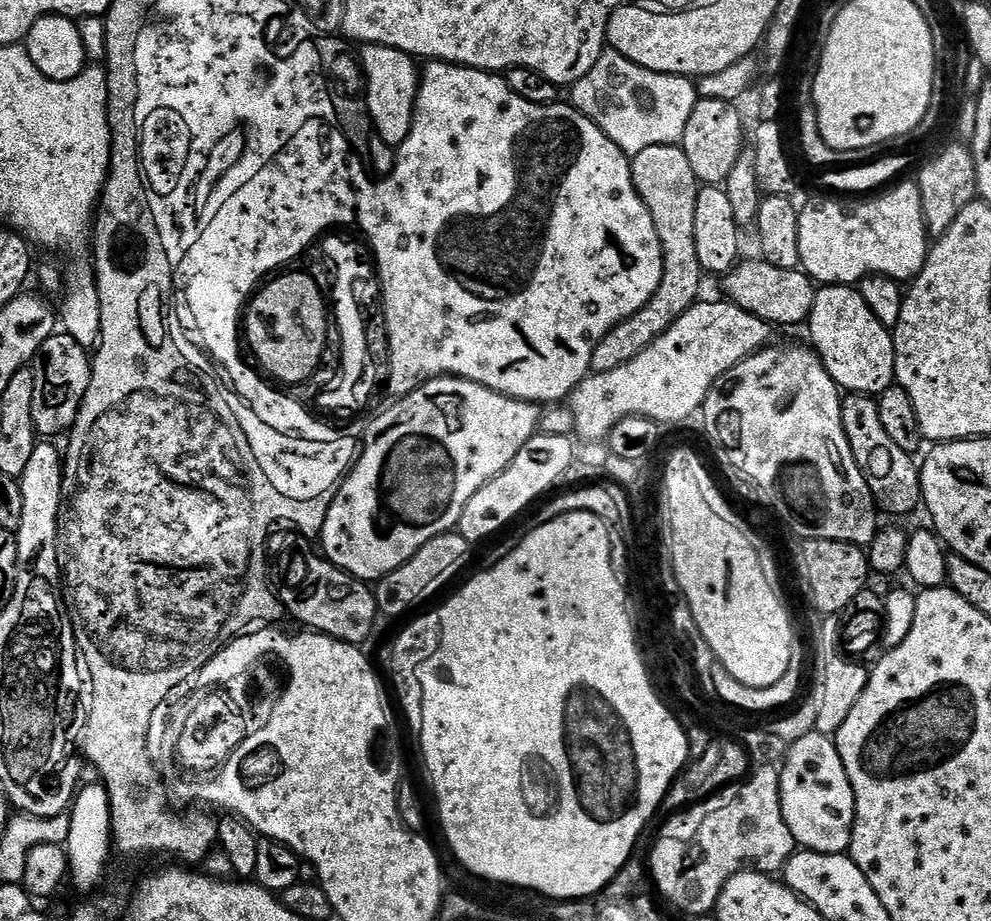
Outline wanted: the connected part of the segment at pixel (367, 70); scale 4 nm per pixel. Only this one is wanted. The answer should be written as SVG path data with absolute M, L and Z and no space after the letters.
M366 44L359 50L361 52L358 52L358 59L366 81L368 120L376 127L375 135L380 136L382 142L399 146L412 129L412 113L416 111L421 69L413 57L397 48L381 44Z

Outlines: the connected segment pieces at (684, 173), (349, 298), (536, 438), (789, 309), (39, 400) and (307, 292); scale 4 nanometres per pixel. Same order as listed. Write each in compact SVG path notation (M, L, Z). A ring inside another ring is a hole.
M667 144L649 146L631 157L631 161L632 181L646 210L650 210L650 218L654 218L654 230L658 230L658 242L664 255L664 273L654 298L650 298L645 308L614 326L600 339L592 355L592 372L618 370L618 366L642 354L642 350L650 347L687 308L697 303L699 296L696 295L700 292L702 269L694 238L694 210L698 206L702 185L694 170L690 170L690 158L686 158L683 147Z
M334 232L327 235L324 239L322 248L325 256L336 264L336 280L334 282L335 300L332 300L332 310L334 313L334 324L338 326L340 334L340 370L341 373L337 378L332 379L321 392L318 398L319 406L326 412L338 414L340 418L348 417L350 410L354 411L354 402L359 396L356 390L366 368L368 358L368 334L364 318L360 315L360 304L356 296L356 290L368 288L373 284L376 278L376 270L370 261L369 255L362 253L360 247L352 241L346 240L338 235L341 233ZM352 404L352 408L350 408Z
M537 434L531 436L518 450L518 454L492 479L470 502L466 502L466 510L462 510L458 531L462 538L466 538L474 546L497 535L519 512L527 513L541 499L543 492L551 493L556 483L568 472L568 467L574 464L574 445L567 436L545 436Z
M762 258L755 259L741 259L736 267L723 277L724 292L728 295L725 297L742 310L762 318L770 326L803 325L812 313L814 298L818 291L812 277L803 270L782 270L778 266L770 266L770 262Z
M53 334L42 342L31 369L34 374L34 426L37 437L56 438L52 436L63 437L71 433L92 377L89 349L78 346L78 342L67 334Z
M292 272L272 281L266 288L261 287L249 301L245 316L244 334L260 362L259 367L269 376L286 384L300 384L308 381L316 372L326 348L330 312L328 302L317 282L300 272Z

